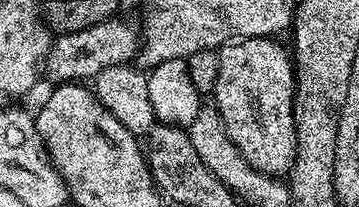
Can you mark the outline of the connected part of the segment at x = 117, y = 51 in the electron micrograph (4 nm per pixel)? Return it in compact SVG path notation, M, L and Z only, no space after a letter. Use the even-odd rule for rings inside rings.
M124 16L108 18L95 28L83 28L83 32L58 34L52 39L44 69L57 84L76 82L88 83L99 76L103 68L123 66L132 63L138 57L142 35Z

